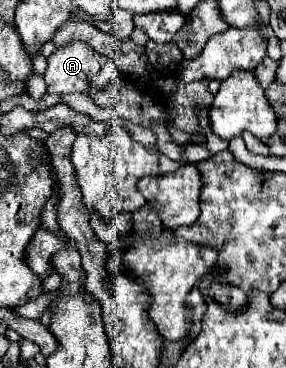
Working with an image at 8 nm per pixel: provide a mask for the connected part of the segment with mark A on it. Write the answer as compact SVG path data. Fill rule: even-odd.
M72 39L70 43L58 47L48 57L48 67L44 71L44 81L48 85L50 95L62 95L62 93L86 93L88 81L94 83L98 89L104 89L114 79L118 79L118 69L112 61L102 57L98 51L94 51L88 43L80 39Z

